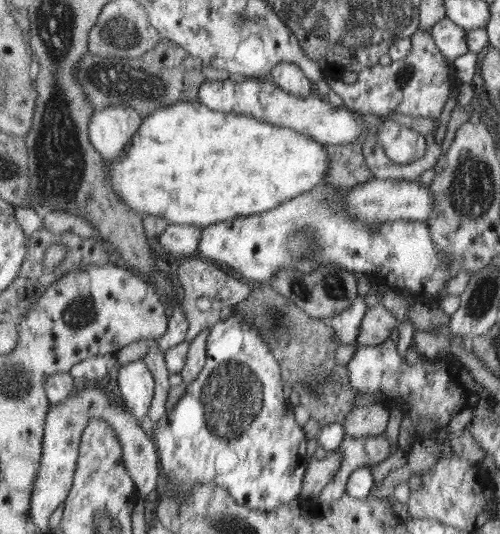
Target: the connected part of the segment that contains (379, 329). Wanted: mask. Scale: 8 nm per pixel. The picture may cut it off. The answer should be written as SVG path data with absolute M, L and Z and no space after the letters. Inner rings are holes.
M382 304L372 306L362 319L357 342L360 345L381 345L382 342L388 341L394 328L396 318L392 316L392 311L388 311Z

